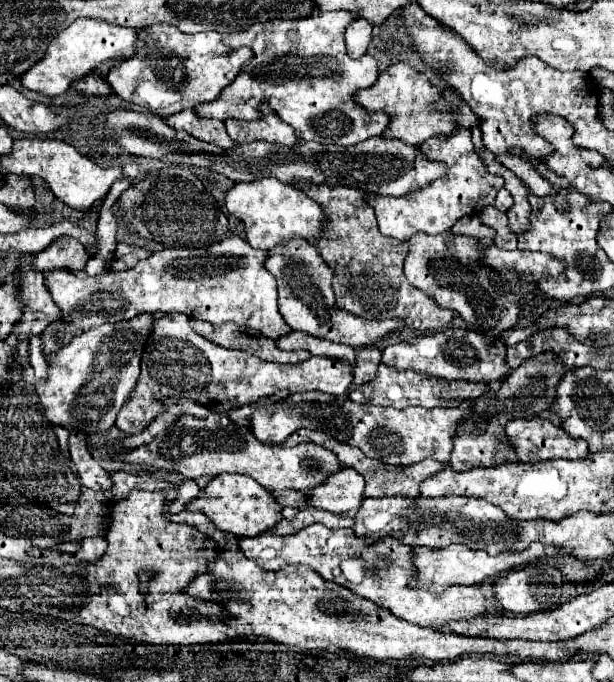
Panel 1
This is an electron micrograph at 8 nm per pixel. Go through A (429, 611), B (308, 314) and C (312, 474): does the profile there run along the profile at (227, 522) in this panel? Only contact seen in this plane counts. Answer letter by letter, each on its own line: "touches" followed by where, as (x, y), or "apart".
A: touches (257, 535)
B: apart
C: touches (247, 476)

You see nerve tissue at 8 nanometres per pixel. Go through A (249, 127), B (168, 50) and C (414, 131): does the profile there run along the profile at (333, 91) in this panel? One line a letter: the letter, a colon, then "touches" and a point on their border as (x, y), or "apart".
A: touches (259, 117)
B: touches (238, 72)
C: touches (366, 108)

